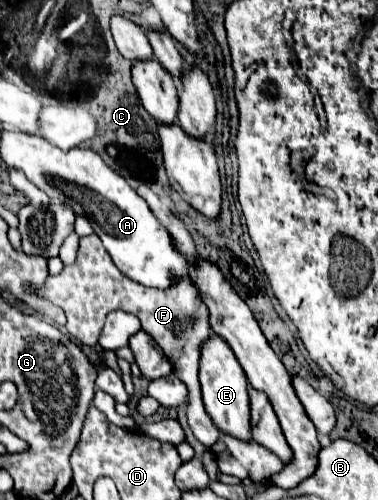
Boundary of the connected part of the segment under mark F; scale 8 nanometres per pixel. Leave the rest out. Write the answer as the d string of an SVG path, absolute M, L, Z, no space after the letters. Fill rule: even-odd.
M88 235L88 237L80 237L76 261L72 265L66 265L58 275L48 277L46 283L36 293L64 309L68 317L68 333L88 347L96 345L100 331L104 327L104 319L110 311L122 309L126 313L136 315L142 323L142 329L152 337L152 341L156 341L164 357L168 357L170 365L174 365L172 375L178 377L188 387L186 417L194 437L206 447L216 443L220 431L210 421L210 415L202 405L200 383L198 383L200 349L202 343L208 341L208 337L212 335L212 329L208 321L208 309L194 281L182 277L170 289L148 289L144 285L138 285L136 281L130 281L130 277L118 271L114 261L110 261L110 255L104 251L102 241L96 235Z

